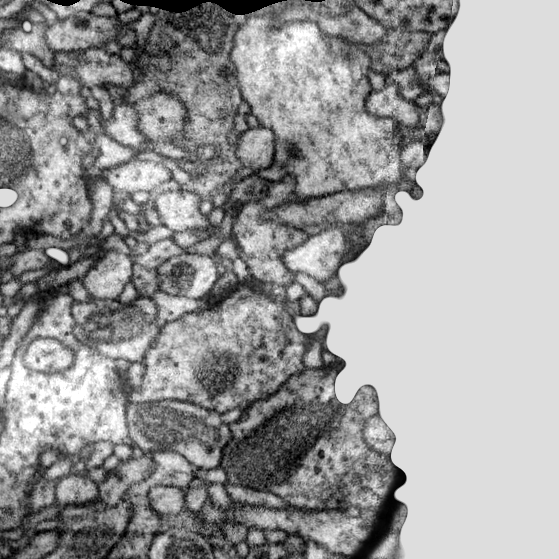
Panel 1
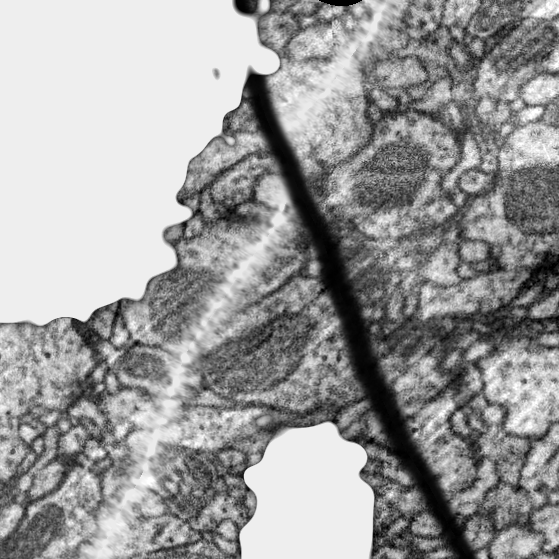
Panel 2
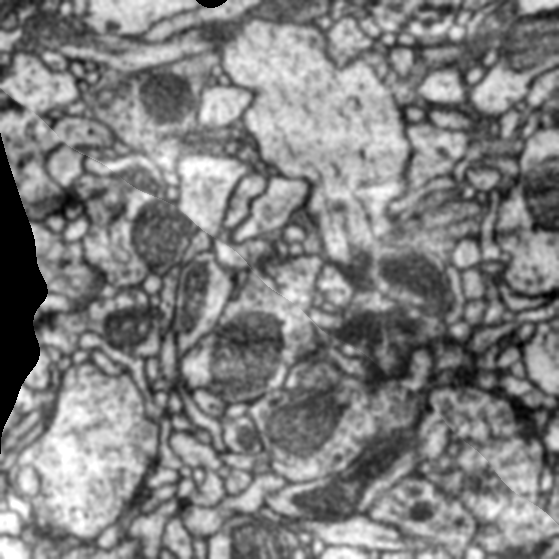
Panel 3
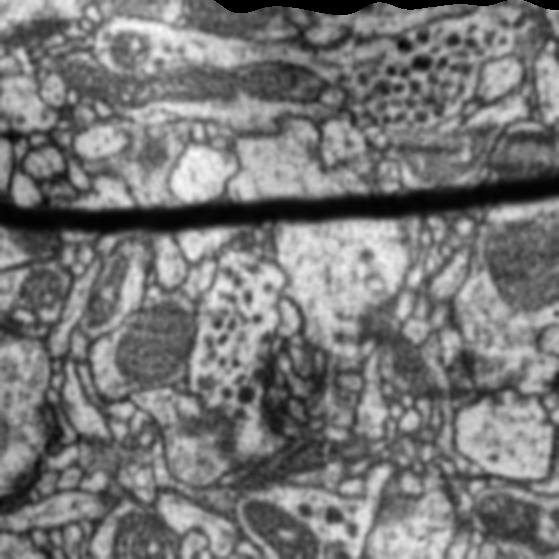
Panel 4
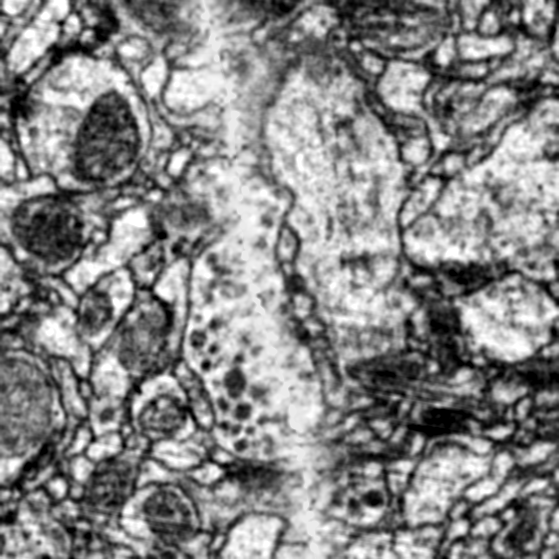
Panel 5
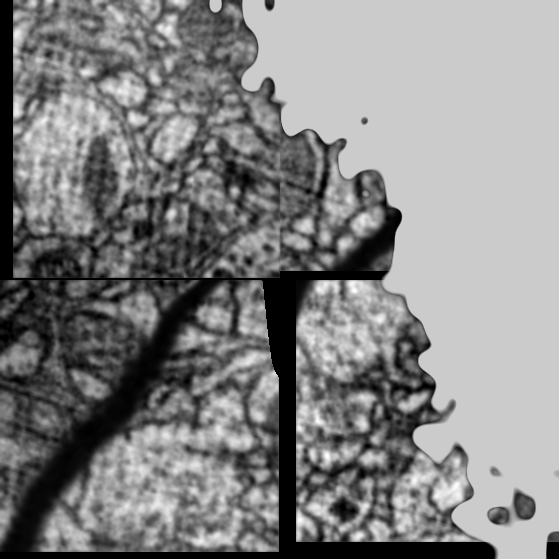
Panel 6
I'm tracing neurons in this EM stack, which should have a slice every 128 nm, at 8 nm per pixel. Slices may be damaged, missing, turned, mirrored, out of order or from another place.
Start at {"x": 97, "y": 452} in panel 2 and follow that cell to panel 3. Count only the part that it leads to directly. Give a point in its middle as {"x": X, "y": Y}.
{"x": 176, "y": 540}

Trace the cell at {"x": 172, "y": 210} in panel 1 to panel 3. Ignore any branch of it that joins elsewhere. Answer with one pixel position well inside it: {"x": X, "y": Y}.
{"x": 207, "y": 182}

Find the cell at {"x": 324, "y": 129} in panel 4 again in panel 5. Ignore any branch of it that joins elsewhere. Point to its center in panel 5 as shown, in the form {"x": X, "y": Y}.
{"x": 313, "y": 25}

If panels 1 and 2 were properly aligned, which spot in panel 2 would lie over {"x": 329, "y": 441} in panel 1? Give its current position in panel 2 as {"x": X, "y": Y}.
{"x": 335, "y": 340}

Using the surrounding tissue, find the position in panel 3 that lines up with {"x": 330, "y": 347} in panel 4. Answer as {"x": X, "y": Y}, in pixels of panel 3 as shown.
{"x": 378, "y": 308}

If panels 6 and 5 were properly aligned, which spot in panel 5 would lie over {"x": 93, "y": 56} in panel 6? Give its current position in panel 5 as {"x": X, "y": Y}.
{"x": 106, "y": 13}

